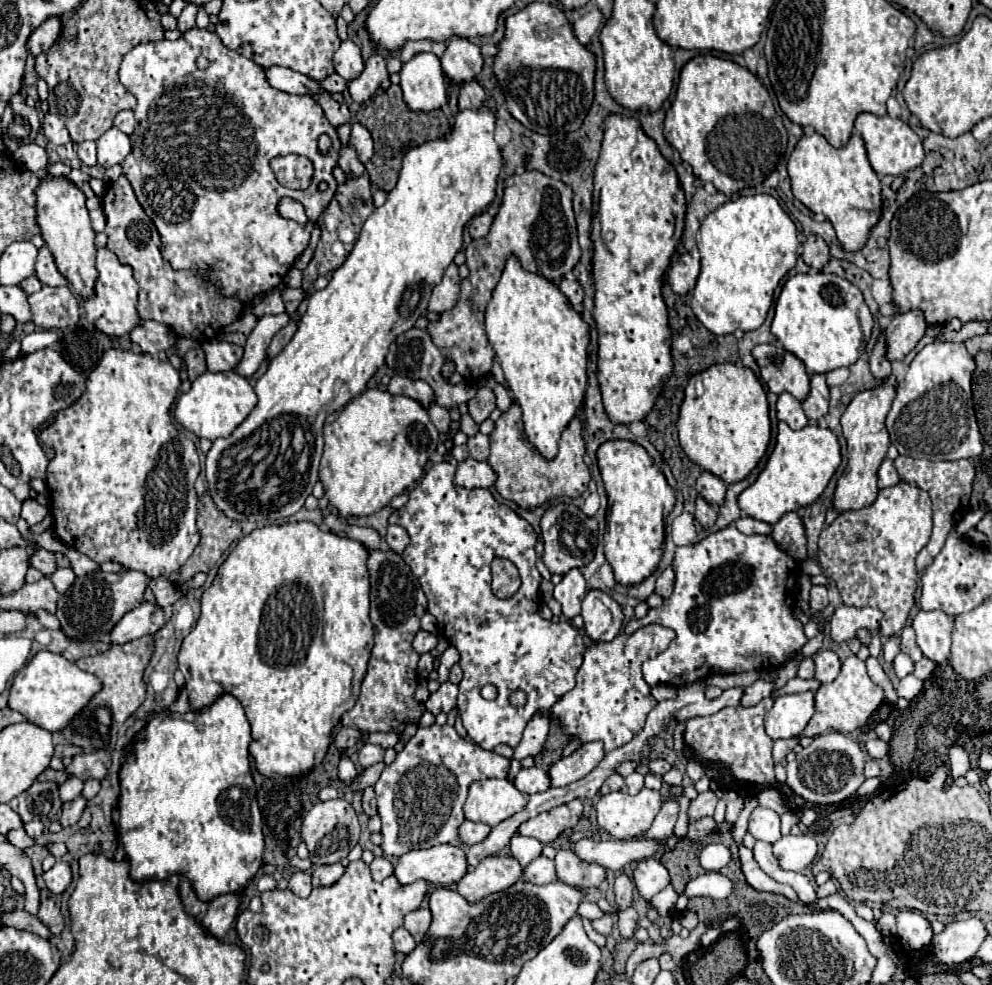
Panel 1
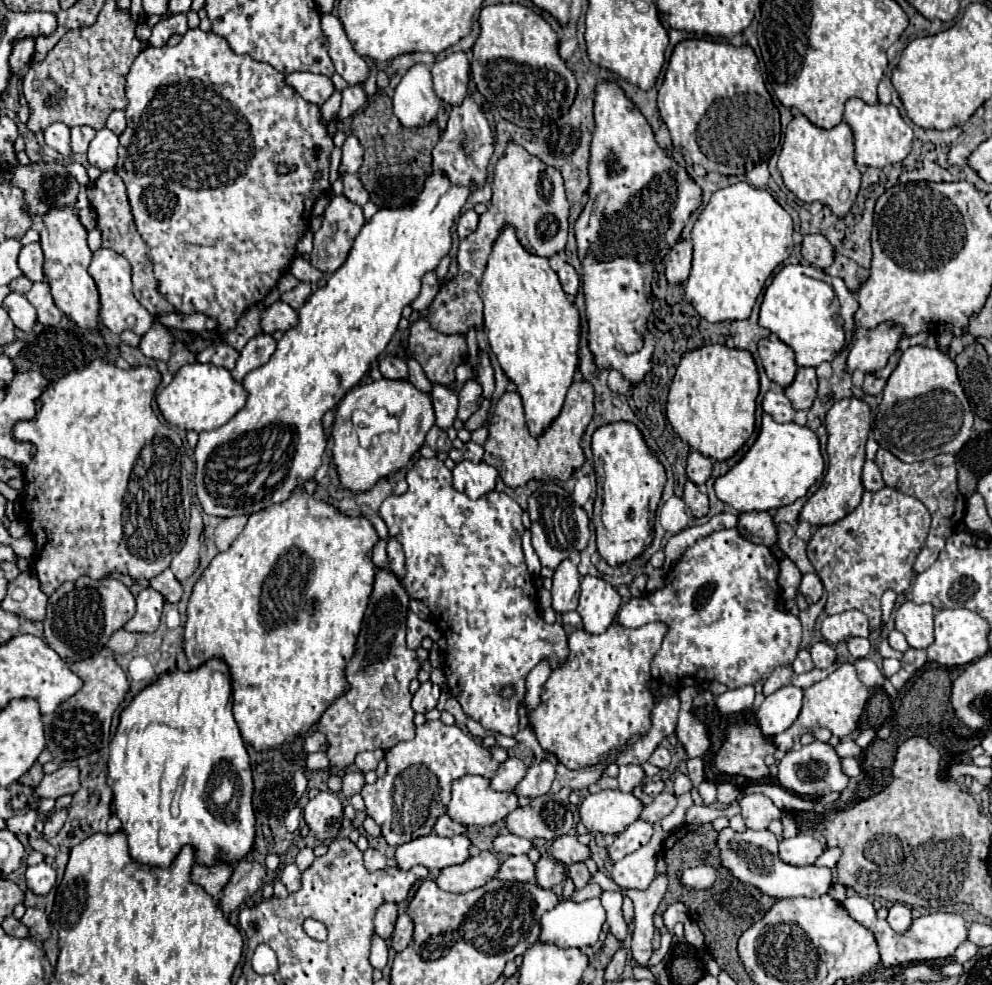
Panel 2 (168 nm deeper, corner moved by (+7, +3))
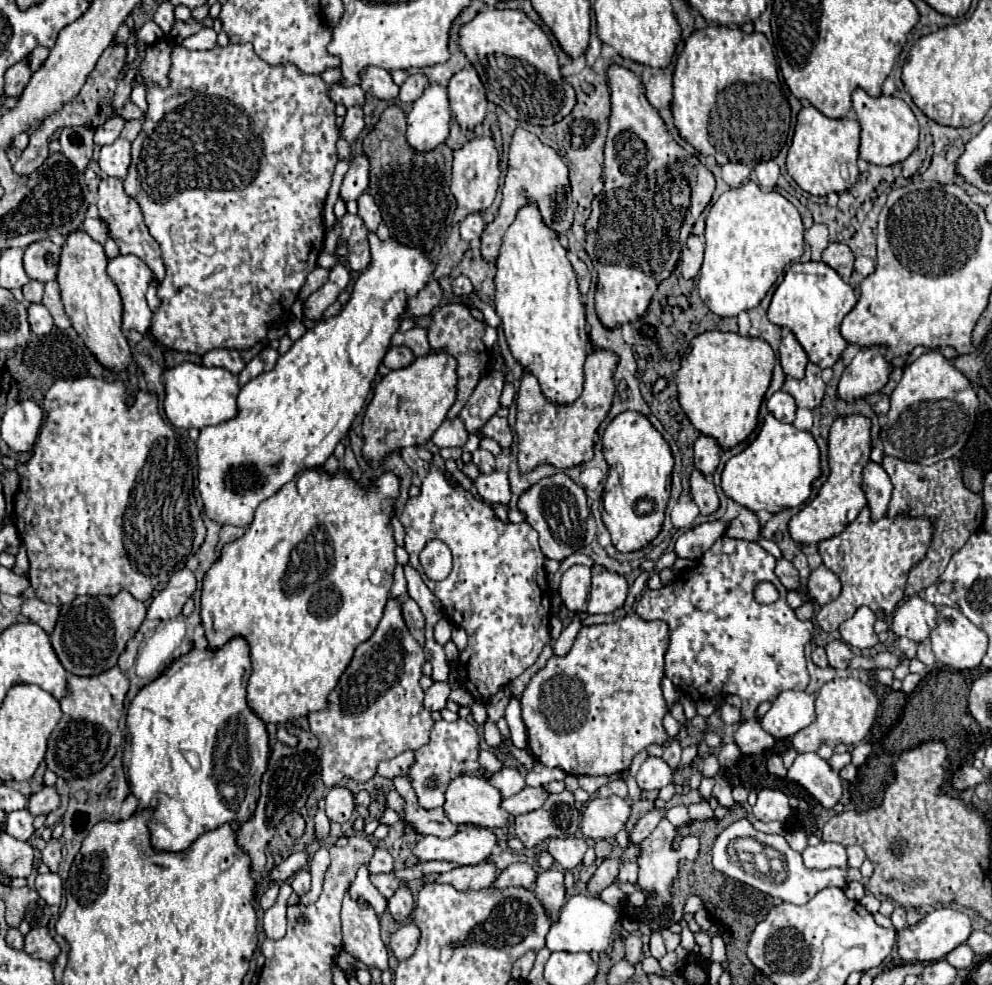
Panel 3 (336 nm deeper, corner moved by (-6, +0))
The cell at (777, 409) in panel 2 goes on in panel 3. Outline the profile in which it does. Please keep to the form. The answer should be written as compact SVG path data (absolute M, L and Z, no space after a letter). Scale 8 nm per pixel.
M777 391L771 399L767 399L767 409L783 423L793 423L795 421L797 405L795 405L795 399L785 391Z

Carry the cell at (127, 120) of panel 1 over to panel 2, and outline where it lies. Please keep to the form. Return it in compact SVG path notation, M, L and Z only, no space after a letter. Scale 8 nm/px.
M116 110L108 116L108 122L106 122L106 128L110 128L116 136L120 136L126 128L126 120L124 120L124 110Z

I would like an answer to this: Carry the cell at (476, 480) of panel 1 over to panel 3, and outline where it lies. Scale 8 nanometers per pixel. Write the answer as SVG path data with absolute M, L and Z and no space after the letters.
M493 471L489 475L481 473L475 479L475 489L481 495L483 501L489 503L501 503L507 505L511 499L511 491L509 491L509 481L507 481L507 473L505 471Z

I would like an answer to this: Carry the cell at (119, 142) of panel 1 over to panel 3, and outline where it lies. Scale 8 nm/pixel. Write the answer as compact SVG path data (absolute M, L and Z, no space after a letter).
M119 137L119 139L115 139L115 143L101 147L99 167L105 175L125 179L129 161L131 161L131 143L127 139Z

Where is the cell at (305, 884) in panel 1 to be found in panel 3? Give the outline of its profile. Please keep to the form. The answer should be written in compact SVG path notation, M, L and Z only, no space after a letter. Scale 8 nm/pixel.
M307 869L297 871L297 873L295 873L295 877L293 877L291 887L293 887L293 891L295 891L297 895L307 893L307 891L309 891L309 887L311 887L311 875L309 875L309 871L307 871Z

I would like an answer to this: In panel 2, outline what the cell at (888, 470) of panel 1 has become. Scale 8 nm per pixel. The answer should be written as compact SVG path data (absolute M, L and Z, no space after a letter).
M866 460L864 468L862 468L862 484L864 484L864 490L868 490L868 492L878 492L884 488L882 474L872 460Z

